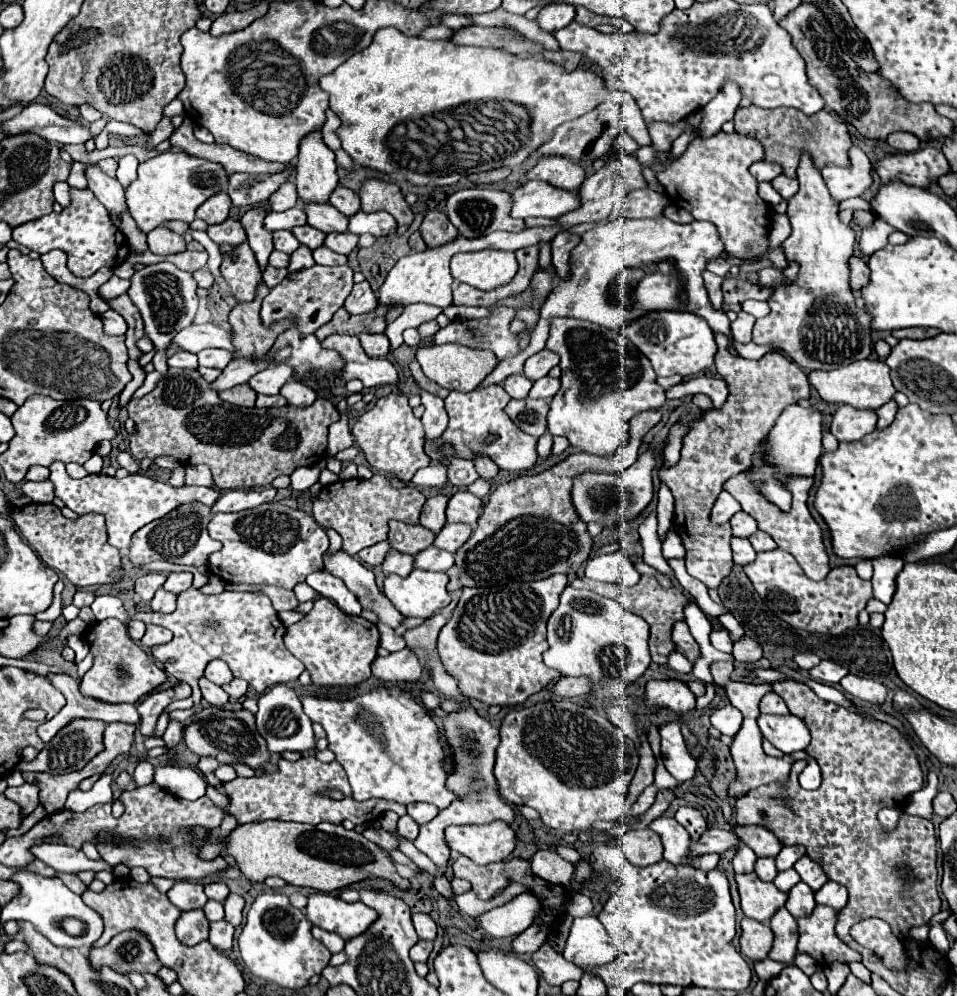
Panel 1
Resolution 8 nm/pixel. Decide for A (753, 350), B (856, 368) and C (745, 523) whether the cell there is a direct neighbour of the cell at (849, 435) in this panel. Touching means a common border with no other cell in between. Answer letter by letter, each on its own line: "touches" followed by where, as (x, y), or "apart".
A: apart
B: touches (856, 407)
C: apart

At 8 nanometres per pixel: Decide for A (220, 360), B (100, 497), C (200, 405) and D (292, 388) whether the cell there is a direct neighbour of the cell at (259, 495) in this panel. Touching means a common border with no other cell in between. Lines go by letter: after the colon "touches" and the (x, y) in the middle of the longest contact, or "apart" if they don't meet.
A: apart
B: touches (216, 499)
C: touches (245, 488)
D: apart

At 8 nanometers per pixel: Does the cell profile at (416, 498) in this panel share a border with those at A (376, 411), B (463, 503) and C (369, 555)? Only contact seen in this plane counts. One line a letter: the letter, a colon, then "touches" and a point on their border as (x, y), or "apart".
A: touches (380, 472)
B: apart
C: touches (370, 546)

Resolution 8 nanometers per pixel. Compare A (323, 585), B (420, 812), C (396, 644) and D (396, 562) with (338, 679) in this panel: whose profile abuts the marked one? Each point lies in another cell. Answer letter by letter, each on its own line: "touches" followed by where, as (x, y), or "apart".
A: touches (338, 606)
B: apart
C: touches (379, 634)
D: apart

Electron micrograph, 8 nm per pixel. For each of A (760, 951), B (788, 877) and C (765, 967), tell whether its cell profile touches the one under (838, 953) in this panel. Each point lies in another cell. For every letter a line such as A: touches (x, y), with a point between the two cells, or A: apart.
A: apart
B: apart
C: apart

